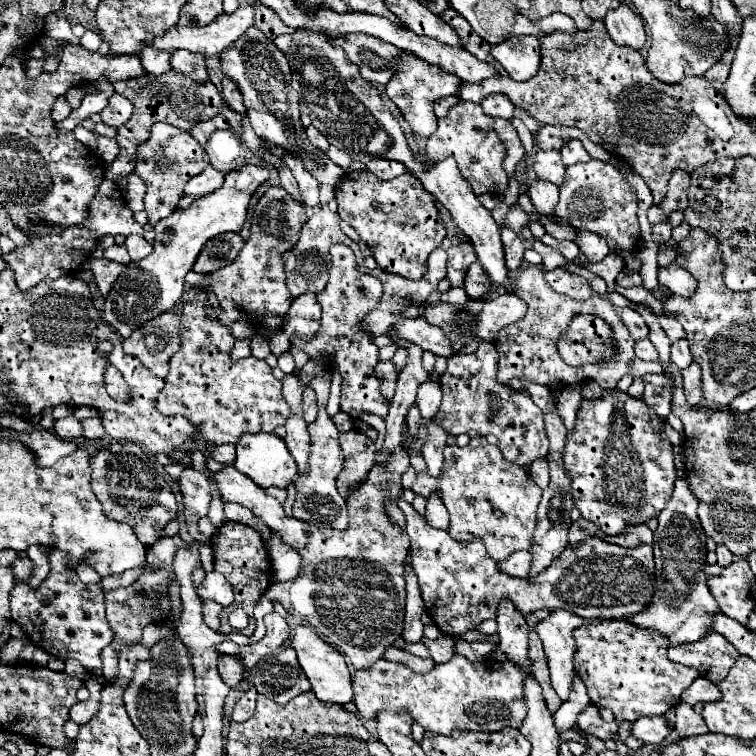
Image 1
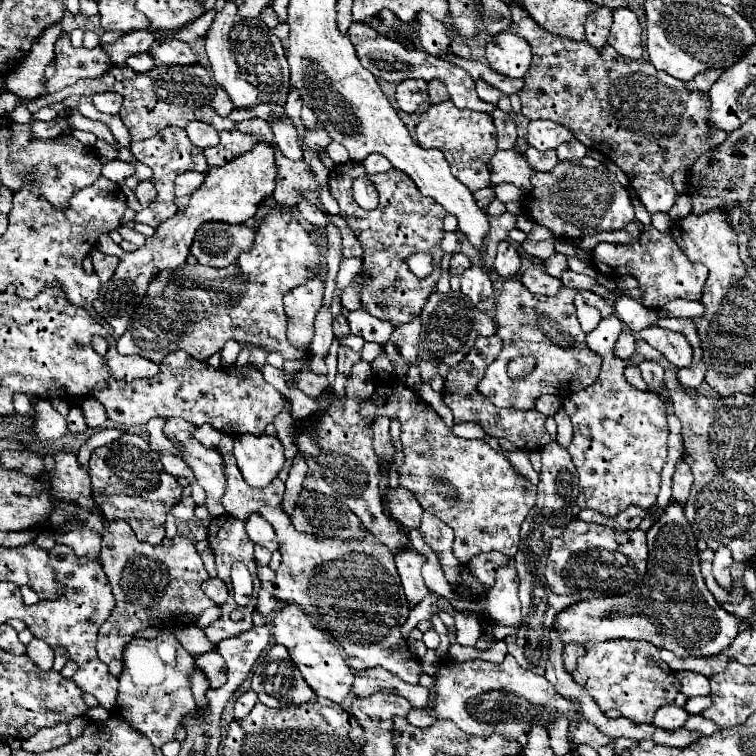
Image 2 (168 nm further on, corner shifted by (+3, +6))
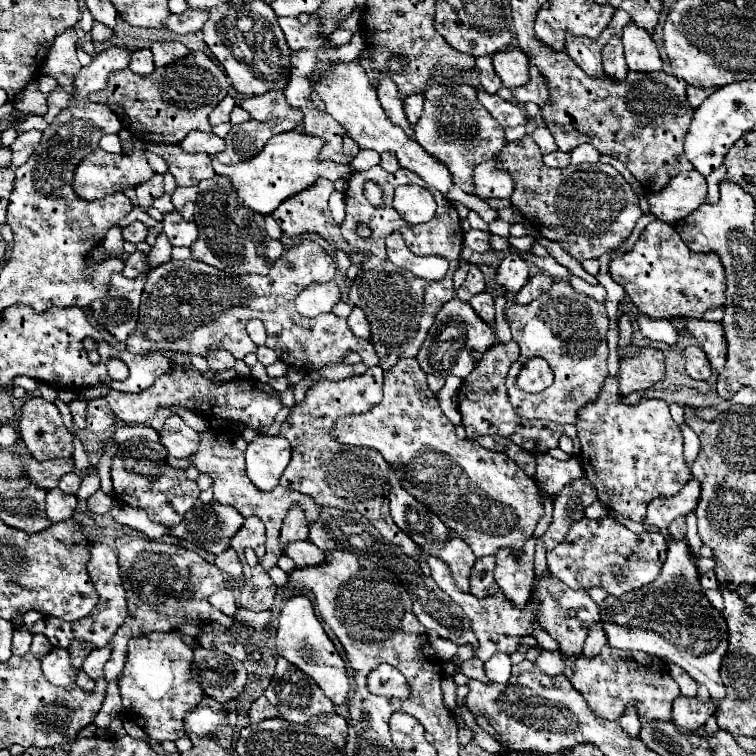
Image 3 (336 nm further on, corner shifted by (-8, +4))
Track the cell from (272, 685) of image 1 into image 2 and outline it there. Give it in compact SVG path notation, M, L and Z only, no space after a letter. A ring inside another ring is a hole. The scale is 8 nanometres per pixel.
M281 644L271 646L259 656L251 688L259 696L259 702L271 708L301 704L315 698L313 690L309 690L309 684L301 678L301 672Z

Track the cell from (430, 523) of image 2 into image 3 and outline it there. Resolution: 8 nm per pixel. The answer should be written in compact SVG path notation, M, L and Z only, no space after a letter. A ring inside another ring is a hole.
M450 532L450 540L444 546L436 546L436 544L426 544L422 548L426 554L432 556L442 556L444 562L448 564L452 578L456 582L456 586L460 590L468 590L468 574L472 570L472 564L476 560L476 556L472 554L472 550L464 544L462 538L458 538L454 532Z

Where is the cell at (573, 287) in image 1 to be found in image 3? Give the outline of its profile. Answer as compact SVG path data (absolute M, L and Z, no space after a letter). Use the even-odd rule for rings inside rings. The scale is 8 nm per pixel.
M536 274L536 276L532 276L530 280L528 280L528 284L516 294L516 298L514 298L514 302L516 304L530 304L532 300L536 300L542 292L546 292L550 286L552 286L552 278L548 276L548 274Z

